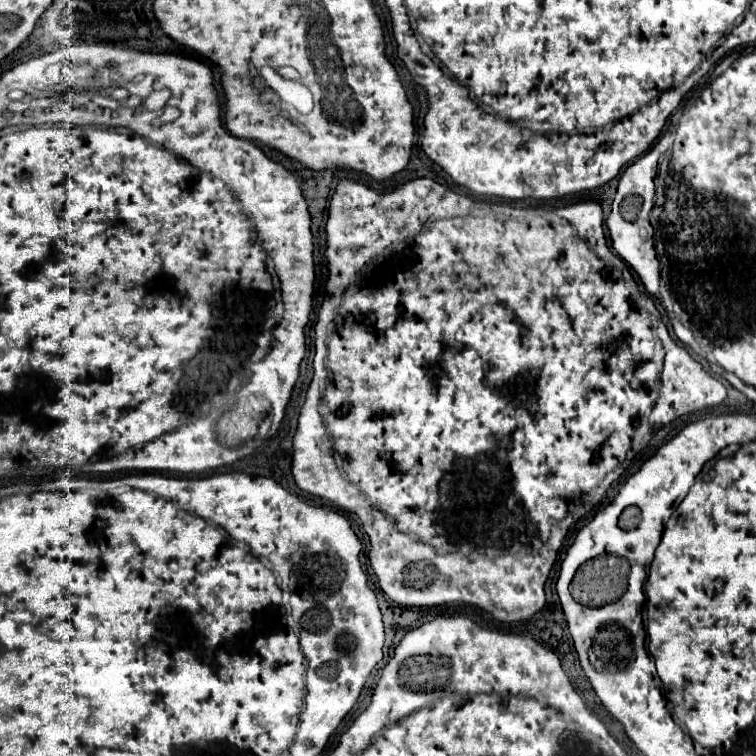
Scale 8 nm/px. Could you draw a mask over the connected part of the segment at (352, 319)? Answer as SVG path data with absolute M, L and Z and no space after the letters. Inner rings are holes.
M352 178L338 180L326 224L326 258L329 269L324 295L326 297L313 328L316 350L313 359L314 375L300 410L298 432L293 437L292 476L300 490L330 500L336 506L352 510L360 516L364 530L372 542L368 554L370 566L378 576L378 584L384 594L396 604L410 608L440 606L446 602L466 602L490 612L500 622L518 622L534 616L544 608L544 582L548 580L550 568L556 562L558 550L562 548L568 528L598 504L598 497L623 474L630 458L650 442L656 430L684 414L721 405L726 398L727 388L734 387L722 374L712 375L704 370L700 362L696 362L676 340L670 338L666 324L660 320L660 314L654 308L650 296L640 292L630 268L626 268L624 260L610 252L610 248L606 246L600 204L578 202L557 208L514 208L508 205L509 212L502 204L474 204L476 206L472 208L472 214L468 214L471 210L469 195L448 190L430 178L404 182L392 192L376 192L360 180ZM658 342L662 342L664 348L662 370L658 370L654 362L654 350Z

